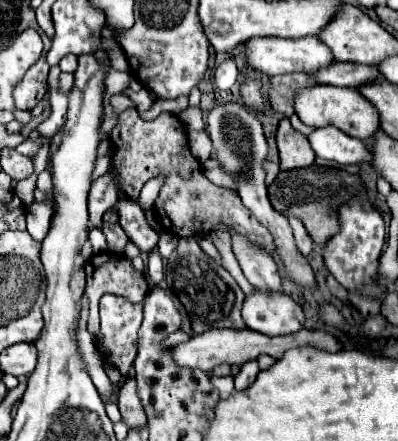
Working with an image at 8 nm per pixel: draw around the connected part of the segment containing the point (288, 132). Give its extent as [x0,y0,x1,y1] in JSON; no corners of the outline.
[276,119,316,171]

